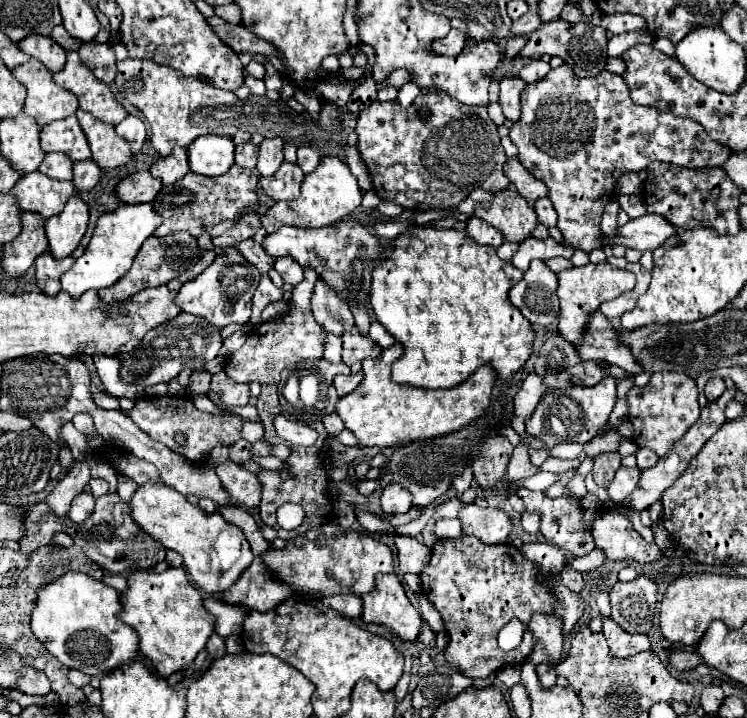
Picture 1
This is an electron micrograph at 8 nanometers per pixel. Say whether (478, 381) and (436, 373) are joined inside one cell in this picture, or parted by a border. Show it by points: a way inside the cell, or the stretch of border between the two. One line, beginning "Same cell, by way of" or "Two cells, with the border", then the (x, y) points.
Two cells, with the border (398, 383), (423, 387), (429, 390), (446, 390), (463, 383), (478, 367), (486, 363), (492, 364), (498, 377)

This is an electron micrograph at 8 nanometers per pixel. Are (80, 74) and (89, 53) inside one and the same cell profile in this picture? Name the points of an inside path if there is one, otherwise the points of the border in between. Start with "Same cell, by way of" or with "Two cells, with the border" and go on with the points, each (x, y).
Two cells, with the border (77, 52), (80, 56), (80, 61), (92, 71), (98, 81), (111, 85)

